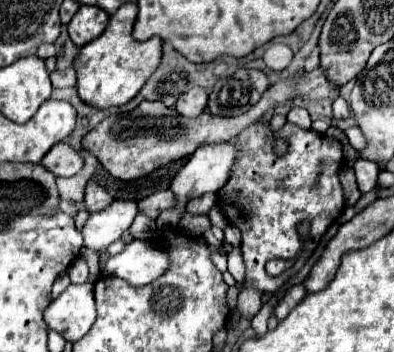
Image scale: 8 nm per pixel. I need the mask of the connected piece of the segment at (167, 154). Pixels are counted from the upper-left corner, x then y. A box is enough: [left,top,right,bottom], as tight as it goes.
[82,67,338,181]

